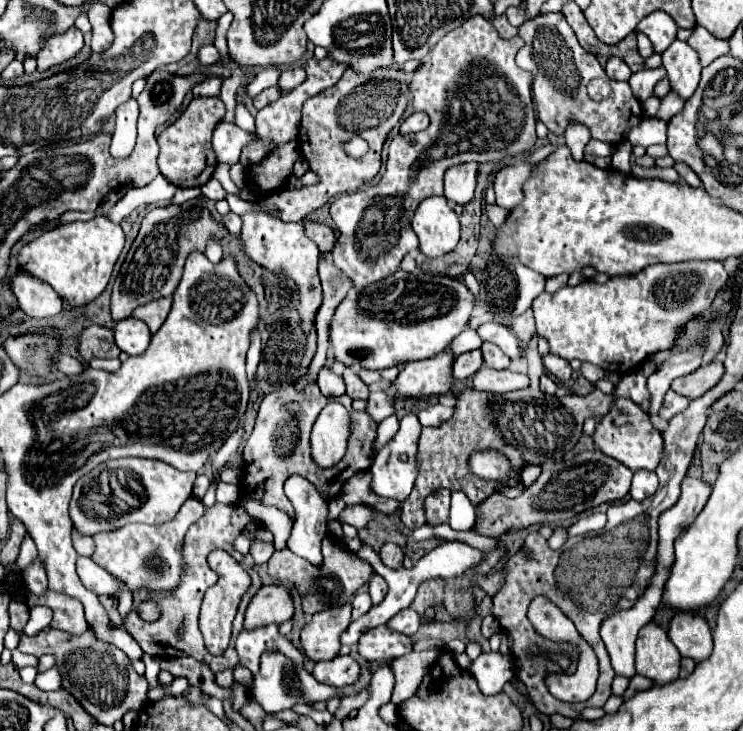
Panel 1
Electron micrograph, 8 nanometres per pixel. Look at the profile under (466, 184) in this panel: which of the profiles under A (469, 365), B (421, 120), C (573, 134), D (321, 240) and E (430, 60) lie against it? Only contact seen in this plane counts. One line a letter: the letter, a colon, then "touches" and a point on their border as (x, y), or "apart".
A: apart
B: apart
C: apart
D: apart
E: touches (455, 165)

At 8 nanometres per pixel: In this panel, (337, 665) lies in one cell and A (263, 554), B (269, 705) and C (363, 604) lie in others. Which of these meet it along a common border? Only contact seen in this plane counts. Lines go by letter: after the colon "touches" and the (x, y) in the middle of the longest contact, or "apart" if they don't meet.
A: apart
B: touches (320, 682)
C: apart

